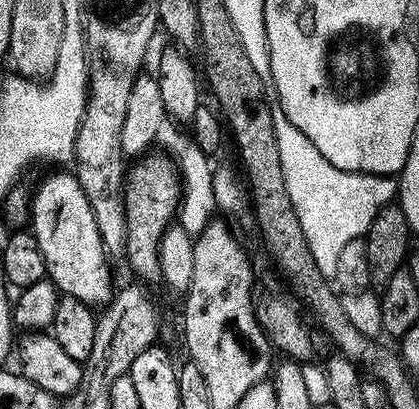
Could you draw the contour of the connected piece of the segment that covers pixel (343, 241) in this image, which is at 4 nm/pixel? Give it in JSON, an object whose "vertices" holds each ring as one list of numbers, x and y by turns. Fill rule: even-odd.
{"vertices":[[280,109,273,111,273,125,287,193,298,214,299,225,303,225,303,237,307,237,307,245,311,249,311,257,315,257,319,265,319,273,332,277,336,257,346,247,347,241,365,236,379,209,394,202,393,194,397,191,398,180,387,175,344,171,331,165,331,161,327,161,327,157,323,157,323,153,311,145,307,136,299,133,291,121,287,121]]}

